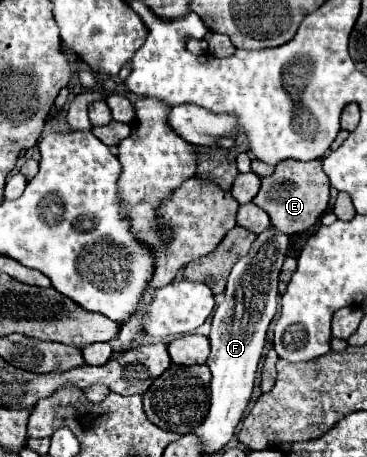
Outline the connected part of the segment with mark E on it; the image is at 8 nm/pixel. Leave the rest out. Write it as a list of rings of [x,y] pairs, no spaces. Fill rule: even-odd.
[[[283,160],[275,166],[275,172],[261,180],[261,190],[253,198],[253,204],[263,208],[271,224],[283,234],[299,234],[309,230],[329,206],[329,180],[323,172],[321,160]]]

